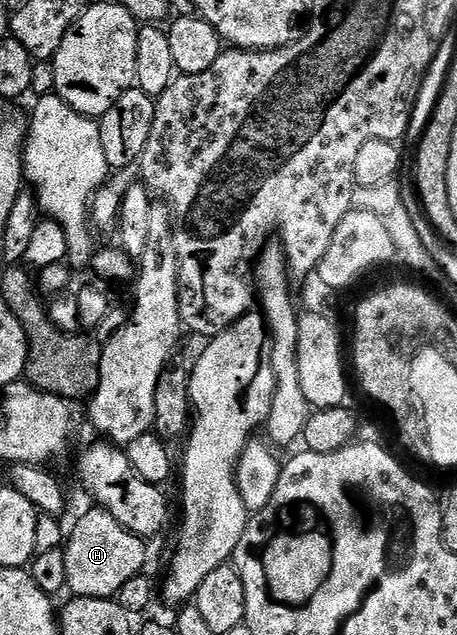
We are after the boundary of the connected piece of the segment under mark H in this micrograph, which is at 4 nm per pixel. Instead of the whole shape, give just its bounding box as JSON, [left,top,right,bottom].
[63,509,148,599]

